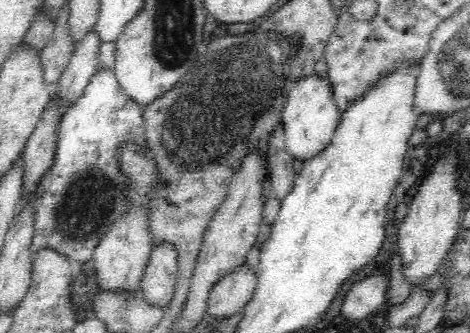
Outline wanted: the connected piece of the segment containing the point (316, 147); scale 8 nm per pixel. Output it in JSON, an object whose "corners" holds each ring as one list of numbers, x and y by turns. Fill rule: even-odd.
{"corners":[[314,74,297,82,289,91,281,110,279,126,284,134,285,151,294,159,312,161,325,151,333,140,342,117,337,114,333,104,333,95,326,78,320,79]]}

